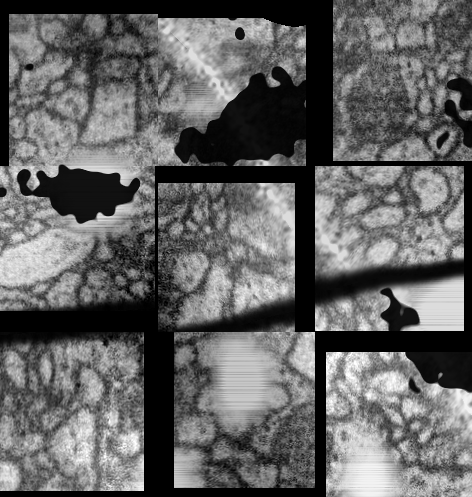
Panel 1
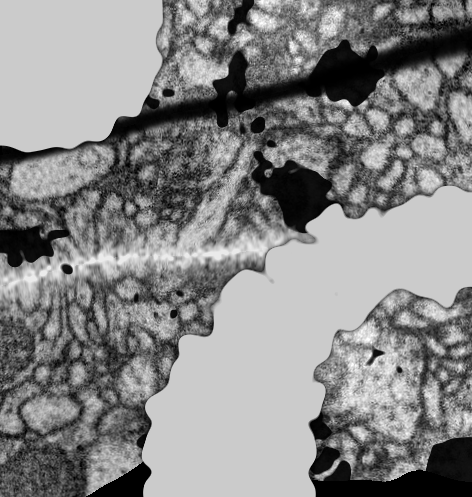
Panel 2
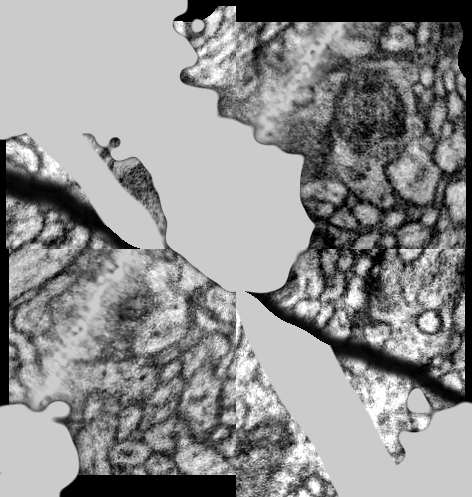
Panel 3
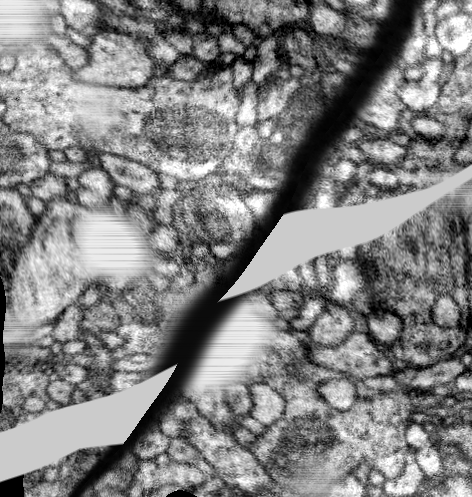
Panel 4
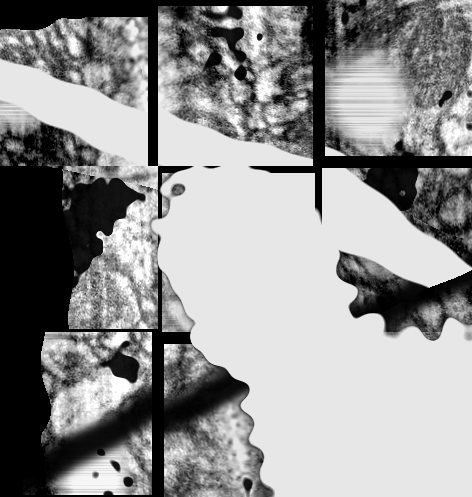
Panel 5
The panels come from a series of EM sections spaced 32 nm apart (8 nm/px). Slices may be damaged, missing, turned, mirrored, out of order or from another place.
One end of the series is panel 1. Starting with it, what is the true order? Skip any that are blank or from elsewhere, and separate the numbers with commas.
1, 2, 3, 4, 5

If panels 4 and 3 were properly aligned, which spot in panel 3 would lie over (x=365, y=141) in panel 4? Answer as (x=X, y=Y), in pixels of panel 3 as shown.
(x=403, y=225)

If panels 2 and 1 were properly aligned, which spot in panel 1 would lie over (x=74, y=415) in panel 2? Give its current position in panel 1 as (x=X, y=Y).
(x=16, y=482)

